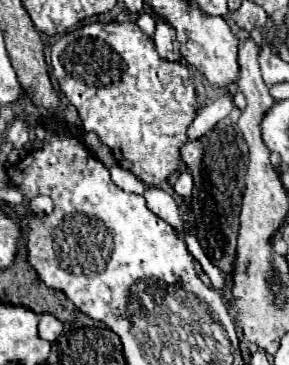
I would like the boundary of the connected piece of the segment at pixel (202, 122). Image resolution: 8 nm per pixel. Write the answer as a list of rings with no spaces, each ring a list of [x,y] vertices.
[[[230,83],[226,93],[222,93],[212,105],[202,107],[192,125],[188,127],[188,139],[200,139],[220,119],[224,119],[234,109],[234,93],[238,93],[238,83]]]

